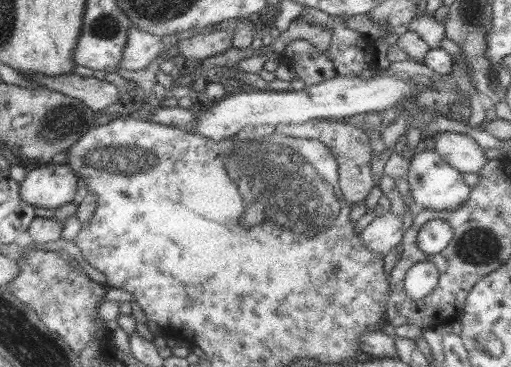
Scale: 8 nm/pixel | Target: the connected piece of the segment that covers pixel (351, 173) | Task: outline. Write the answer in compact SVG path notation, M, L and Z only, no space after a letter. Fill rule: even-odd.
M318 119L303 124L275 127L276 131L282 132L292 138L308 138L318 140L328 148L337 163L338 188L342 193L342 198L348 205L364 200L369 190L374 186L371 176L370 152L375 147L370 146L370 135L366 130L353 128L341 120L332 121L331 119Z

